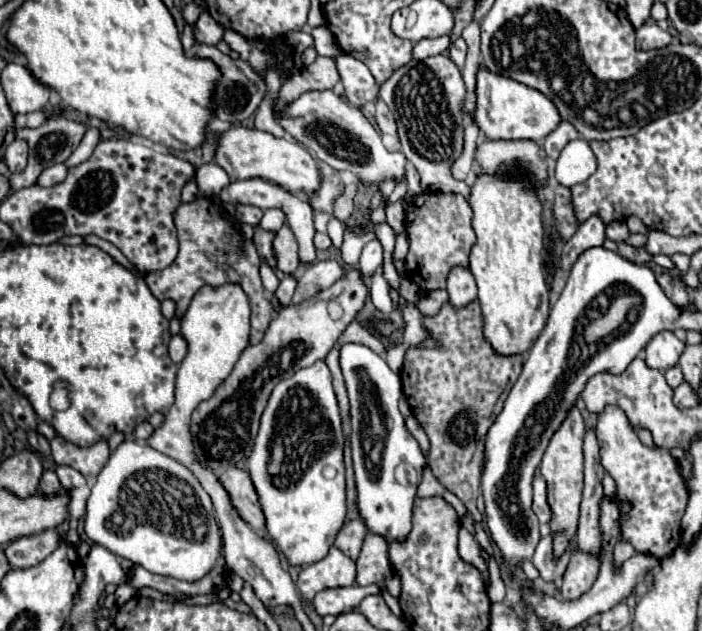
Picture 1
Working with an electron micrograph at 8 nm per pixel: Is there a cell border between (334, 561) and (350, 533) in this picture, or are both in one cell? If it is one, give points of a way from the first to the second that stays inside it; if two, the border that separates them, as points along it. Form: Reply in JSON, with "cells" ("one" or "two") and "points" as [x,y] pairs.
{"cells":"two","points":[[334,545],[335,548],[341,550],[341,552],[343,552],[345,556],[351,558],[352,561],[356,561]]}

